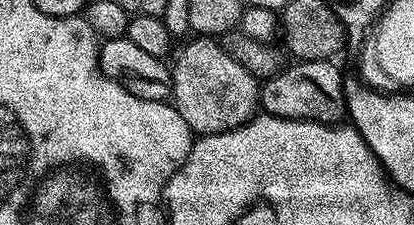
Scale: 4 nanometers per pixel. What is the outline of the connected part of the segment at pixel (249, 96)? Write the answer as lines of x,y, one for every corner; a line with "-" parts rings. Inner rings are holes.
195,37
192,40
180,49
175,67
173,63
170,68
170,98
177,113
185,117
185,125
189,125
196,136
231,131
247,123
260,106
260,84
248,71
241,69
229,53
225,53
222,42
211,37

